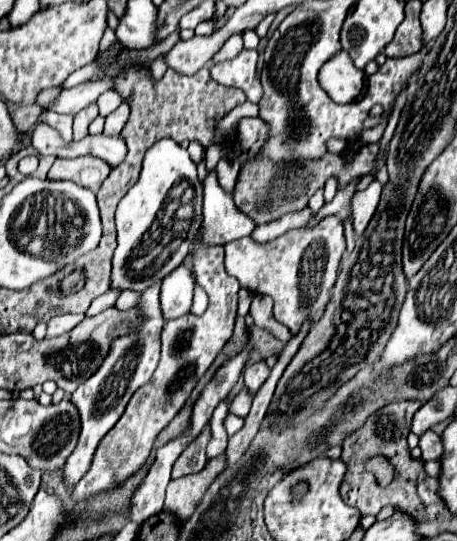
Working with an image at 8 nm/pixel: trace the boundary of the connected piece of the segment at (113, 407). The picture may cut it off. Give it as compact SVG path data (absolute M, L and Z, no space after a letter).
M159 283L151 285L149 289L143 291L139 309L145 317L143 327L135 335L117 337L115 345L111 345L111 353L107 355L107 361L103 361L99 371L95 375L91 375L83 385L79 385L79 389L71 395L71 403L77 407L79 417L81 417L81 433L79 433L79 443L77 443L75 451L67 457L65 467L63 467L63 485L67 489L75 487L75 483L79 483L79 479L87 473L87 469L91 465L91 457L93 457L99 441L119 421L131 395L151 379L151 375L157 367L159 349L161 349L159 337L161 337L161 327L163 327L163 317L161 317L161 309L159 309Z

